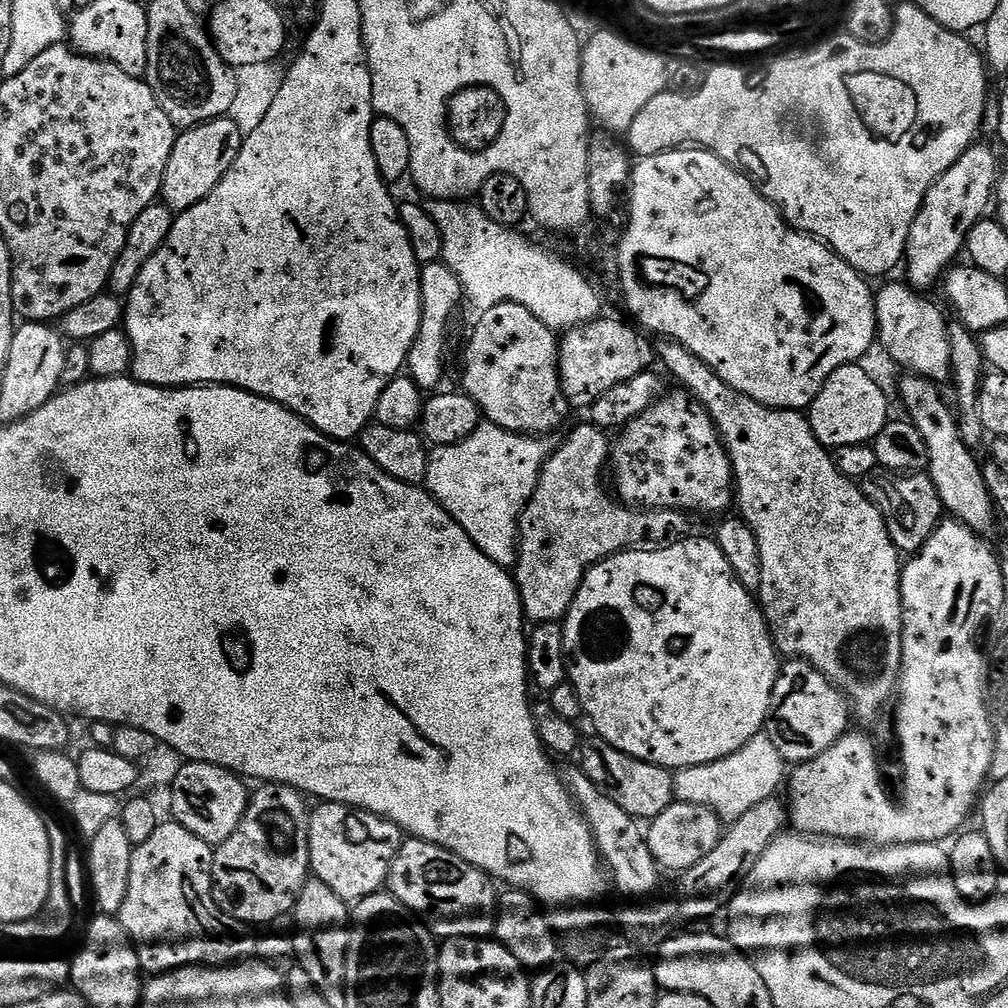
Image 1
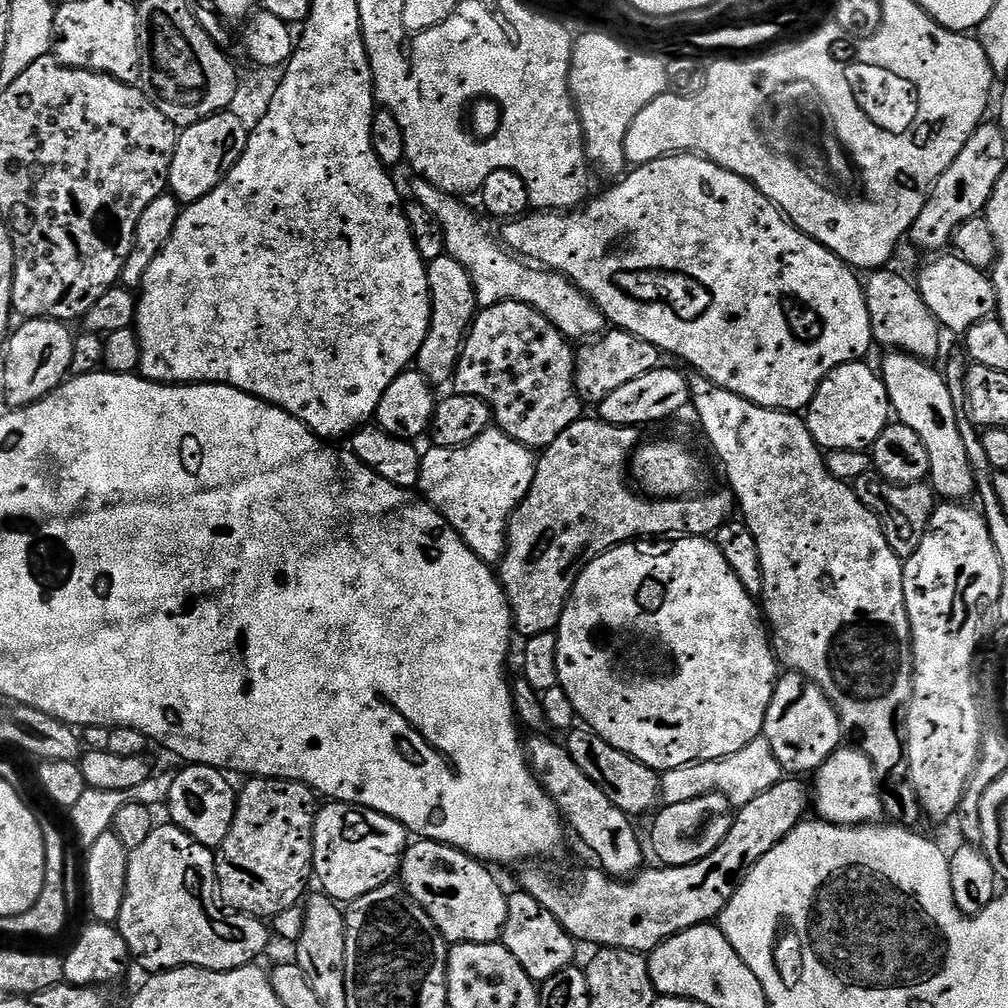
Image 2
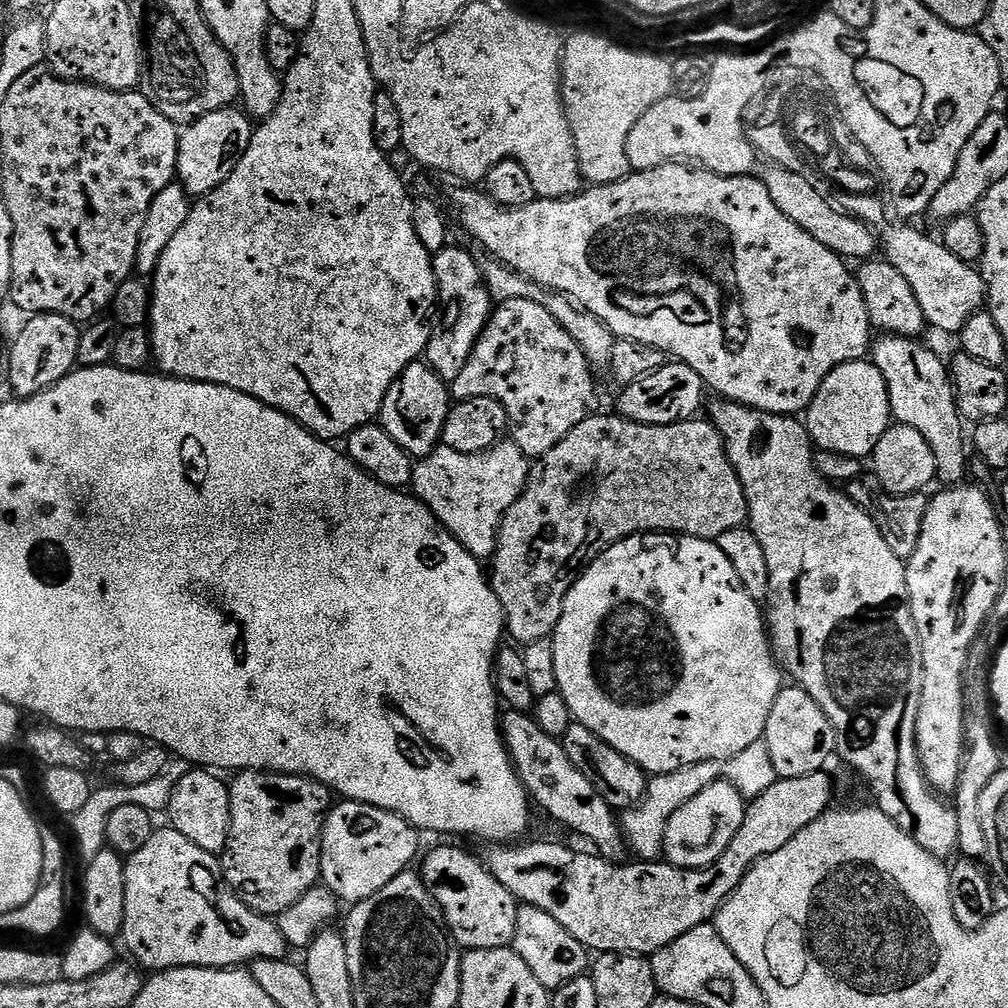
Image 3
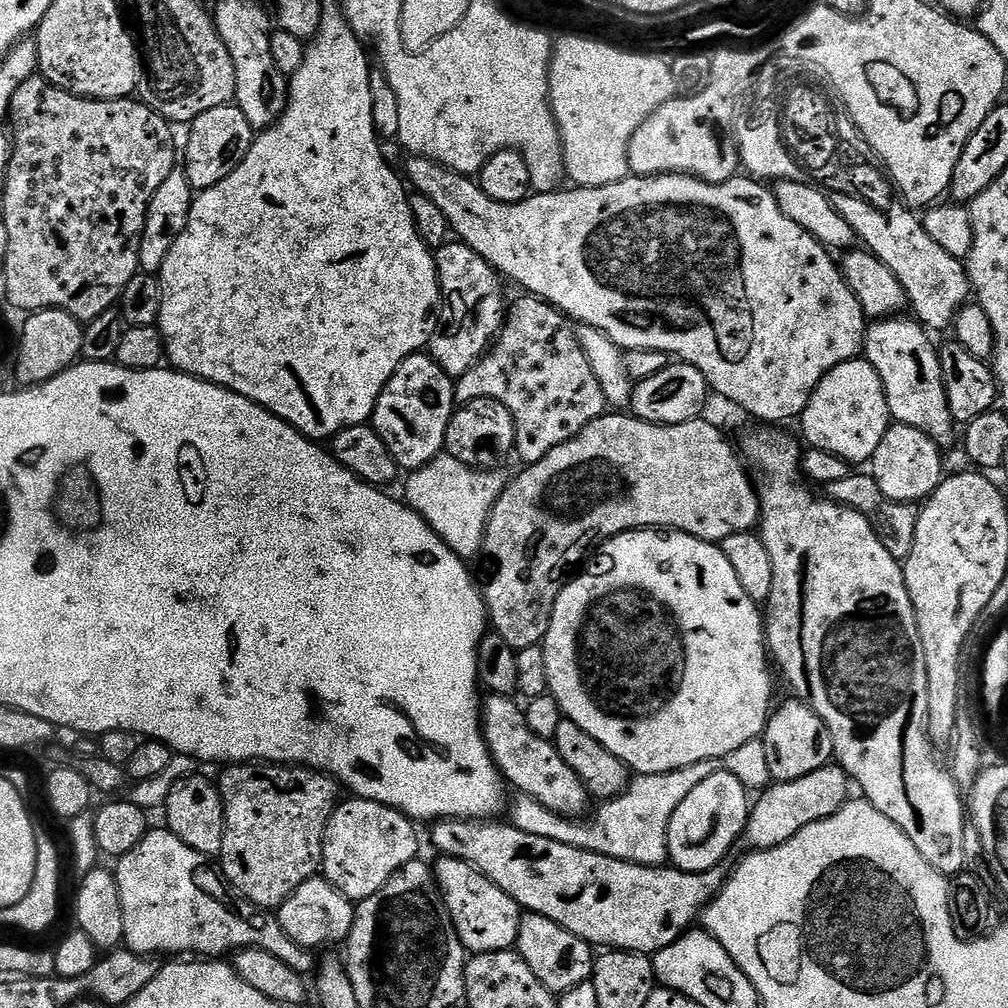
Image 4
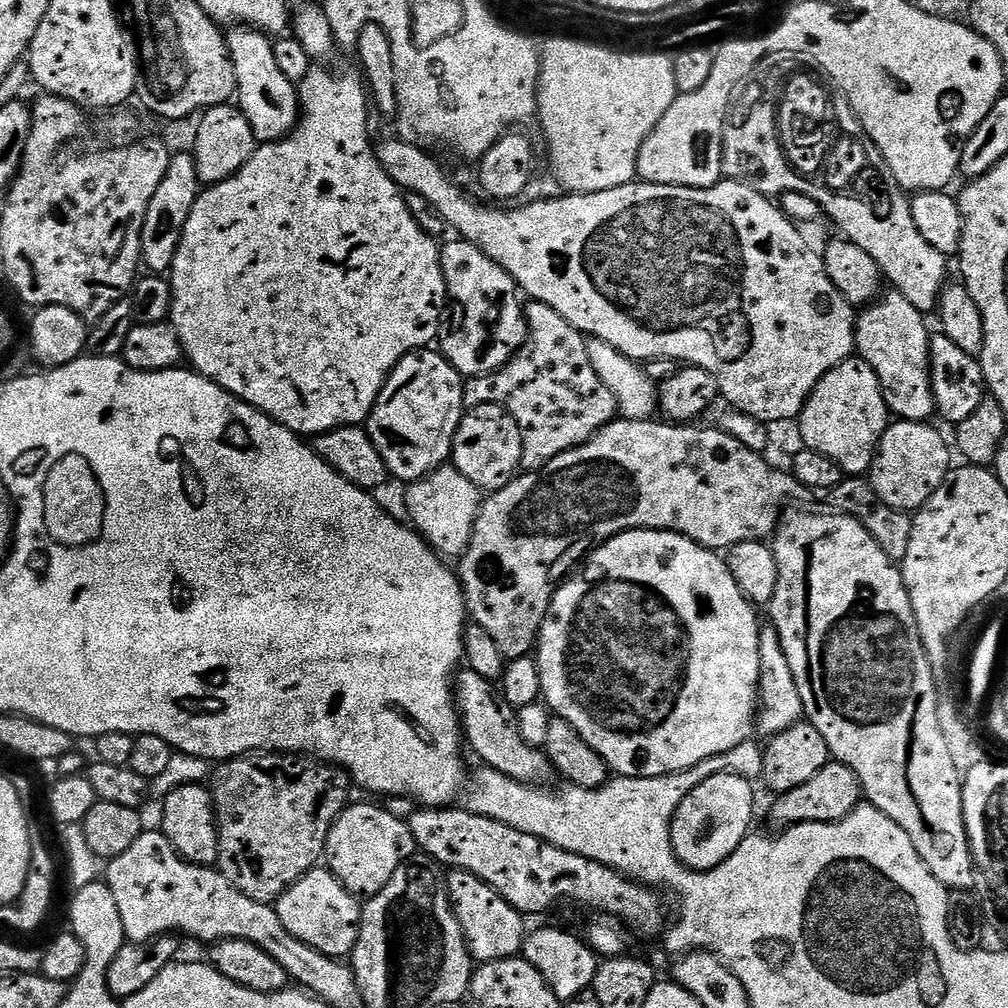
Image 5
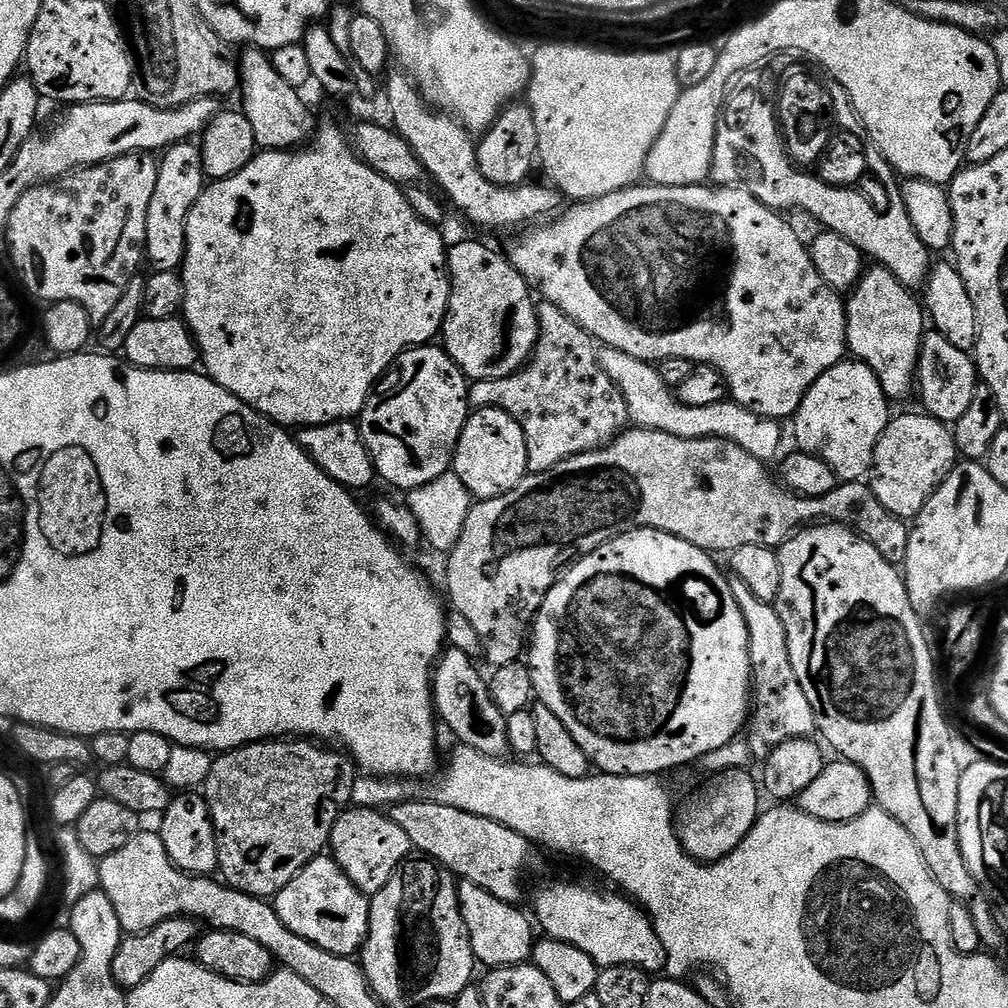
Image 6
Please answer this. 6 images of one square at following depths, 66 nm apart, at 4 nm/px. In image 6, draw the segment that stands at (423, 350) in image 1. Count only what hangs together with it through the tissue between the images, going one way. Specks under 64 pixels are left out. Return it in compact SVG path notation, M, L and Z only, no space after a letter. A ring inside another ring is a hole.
M460 240L456 245L451 245L448 248L448 279L452 281L452 289L450 290L448 312L444 316L442 329L442 347L448 353L448 357L464 371L464 375L472 382L506 378L510 374L514 374L518 369L523 368L531 360L532 352L535 351L536 343L540 338L540 320L536 316L537 301L532 301L532 296L534 297L533 289L528 287L528 284L522 278L522 274L518 274L518 270L512 265L511 259L505 253L503 256L502 253L495 252L494 249L487 248L486 245L479 244L476 240Z

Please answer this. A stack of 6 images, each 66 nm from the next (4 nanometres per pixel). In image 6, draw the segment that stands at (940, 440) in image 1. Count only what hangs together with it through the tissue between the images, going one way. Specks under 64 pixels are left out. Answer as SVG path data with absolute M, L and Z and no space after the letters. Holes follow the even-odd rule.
M872 266L860 277L856 287L852 289L846 300L846 338L848 352L857 360L861 360L878 378L882 390L888 395L889 401L904 400L913 395L917 387L916 367L920 361L920 347L924 341L926 331L926 312L918 299L917 293L911 288L902 286L890 270L879 266Z

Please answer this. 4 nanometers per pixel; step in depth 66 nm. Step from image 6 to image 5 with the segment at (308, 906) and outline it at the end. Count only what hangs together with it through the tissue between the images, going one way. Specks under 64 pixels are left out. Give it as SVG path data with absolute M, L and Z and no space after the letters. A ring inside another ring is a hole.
M317 866L307 872L301 880L294 882L280 895L280 899L275 901L274 907L278 918L282 918L282 926L286 926L286 930L290 930L290 934L294 934L294 938L306 942L306 946L314 946L314 950L333 958L351 957L360 933L362 904L357 897L345 890L342 882L338 882L338 878L328 871L327 867Z

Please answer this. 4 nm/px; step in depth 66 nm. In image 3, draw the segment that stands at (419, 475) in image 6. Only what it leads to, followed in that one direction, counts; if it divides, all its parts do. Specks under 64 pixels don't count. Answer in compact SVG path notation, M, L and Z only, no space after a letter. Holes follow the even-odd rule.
M417 362L407 368L390 386L380 407L378 423L409 456L429 456L441 443L449 407L449 385L427 363Z

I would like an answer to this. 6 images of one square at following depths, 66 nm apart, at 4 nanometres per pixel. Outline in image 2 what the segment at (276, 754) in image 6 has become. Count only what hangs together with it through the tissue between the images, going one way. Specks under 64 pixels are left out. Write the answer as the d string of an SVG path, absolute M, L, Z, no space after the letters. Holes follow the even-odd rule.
M252 778L247 783L244 789L242 787L239 789L230 834L226 834L226 838L215 853L218 896L233 912L271 918L282 914L282 910L297 907L309 891L307 890L308 880L310 884L314 876L312 855L314 854L314 822L318 811L318 803L316 804L318 796L308 785L299 784L293 780Z

